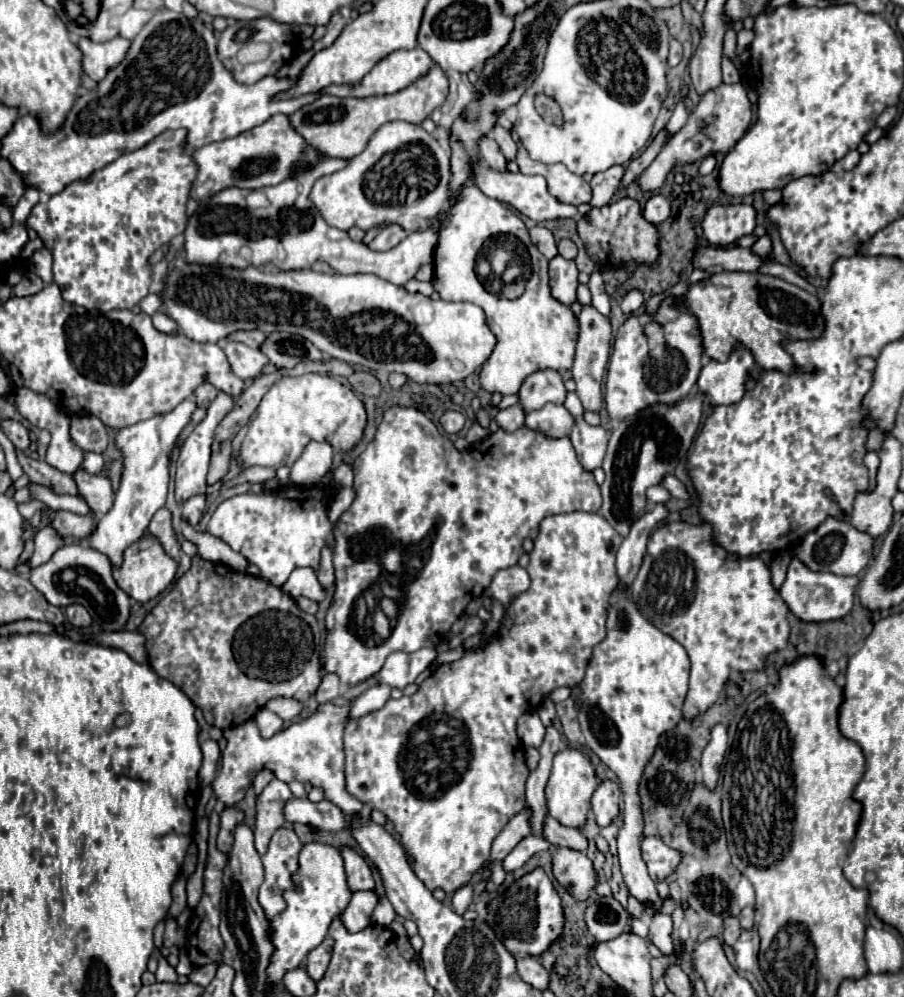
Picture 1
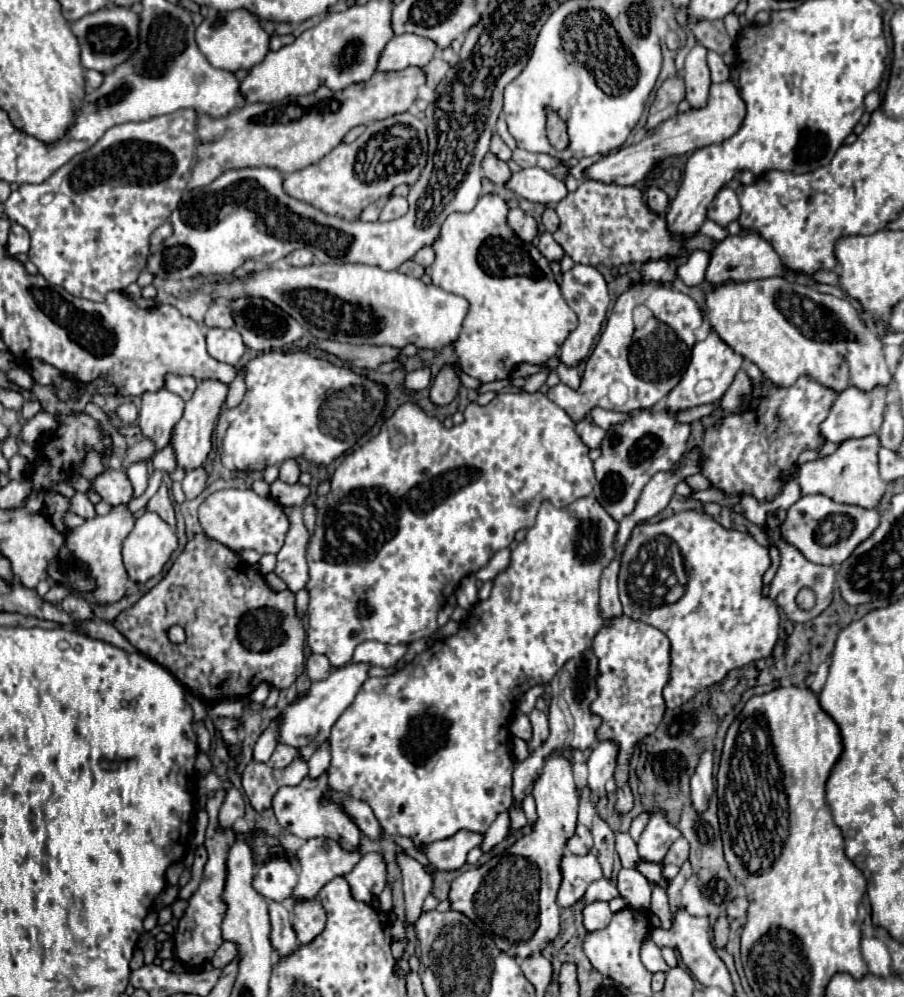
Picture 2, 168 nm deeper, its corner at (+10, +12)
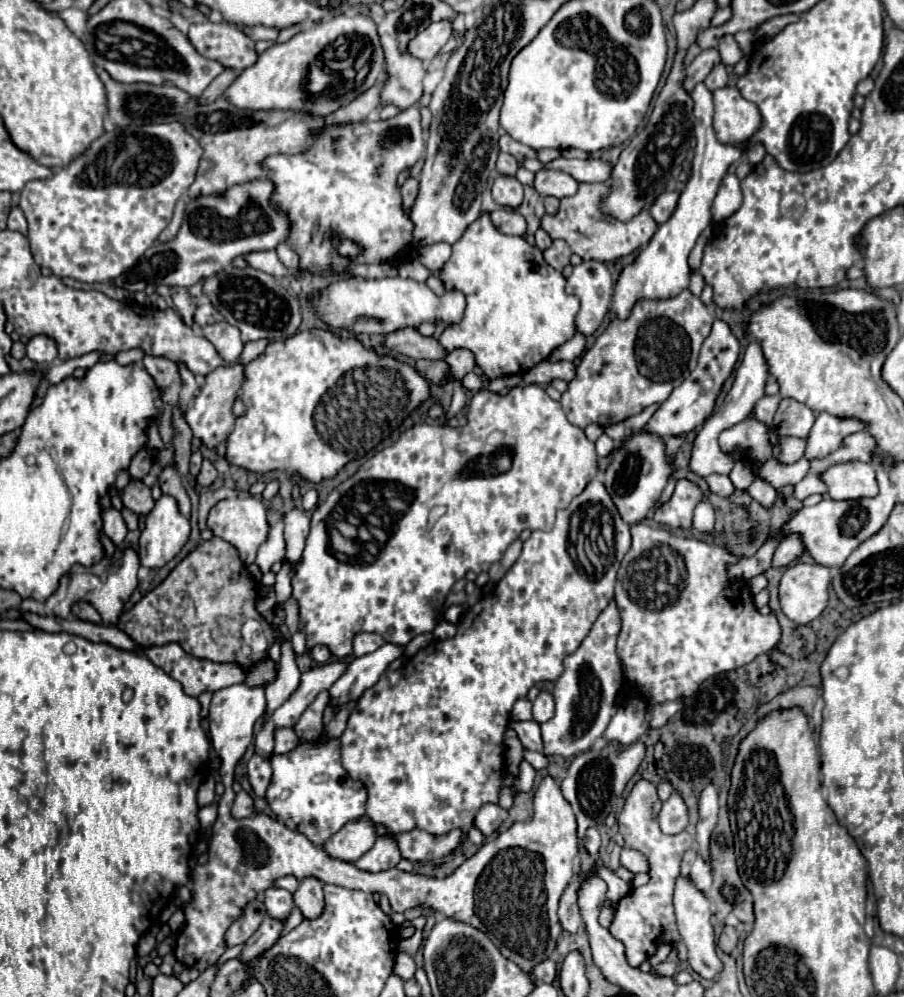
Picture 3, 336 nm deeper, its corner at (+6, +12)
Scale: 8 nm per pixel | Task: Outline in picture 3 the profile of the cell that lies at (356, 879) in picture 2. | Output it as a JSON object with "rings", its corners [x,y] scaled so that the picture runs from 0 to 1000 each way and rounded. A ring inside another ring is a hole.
{"rings":[[[419,838],[413,850],[399,862],[395,862],[393,868],[397,872],[417,876],[424,872],[435,872],[441,864],[444,864],[444,856],[441,856],[437,842],[433,838]]]}

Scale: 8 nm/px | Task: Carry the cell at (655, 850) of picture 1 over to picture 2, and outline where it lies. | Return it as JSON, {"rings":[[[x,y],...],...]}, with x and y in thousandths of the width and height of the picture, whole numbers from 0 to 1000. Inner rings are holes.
{"rings":[[[725,815],[720,817],[716,829],[711,831],[705,848],[707,848],[707,858],[711,864],[718,866],[733,866],[740,850],[753,840],[751,831],[738,825],[736,815]]]}

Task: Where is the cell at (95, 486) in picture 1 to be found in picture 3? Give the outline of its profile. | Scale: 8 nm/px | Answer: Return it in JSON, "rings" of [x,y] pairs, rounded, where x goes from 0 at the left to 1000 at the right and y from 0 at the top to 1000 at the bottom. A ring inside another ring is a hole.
{"rings":[[[145,480],[143,486],[138,488],[134,503],[140,511],[145,511],[152,517],[163,519],[165,513],[171,509],[171,501],[167,498],[167,490],[163,486],[158,486],[158,482],[154,480]]]}

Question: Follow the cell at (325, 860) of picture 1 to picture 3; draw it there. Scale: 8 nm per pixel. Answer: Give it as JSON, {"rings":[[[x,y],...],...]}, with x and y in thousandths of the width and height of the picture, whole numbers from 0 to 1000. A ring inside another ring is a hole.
{"rings":[[[402,817],[393,823],[382,825],[379,831],[375,831],[368,840],[360,844],[357,852],[371,862],[393,866],[406,852],[410,852],[415,840],[417,840],[415,825],[406,817]]]}

